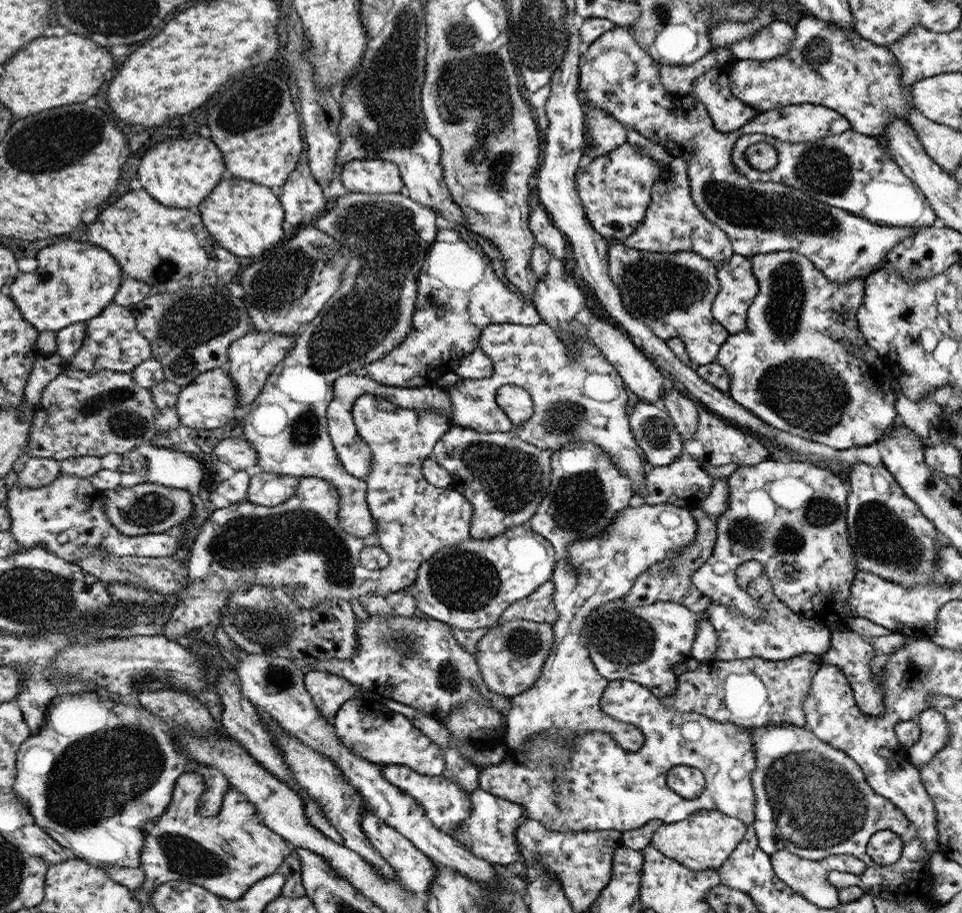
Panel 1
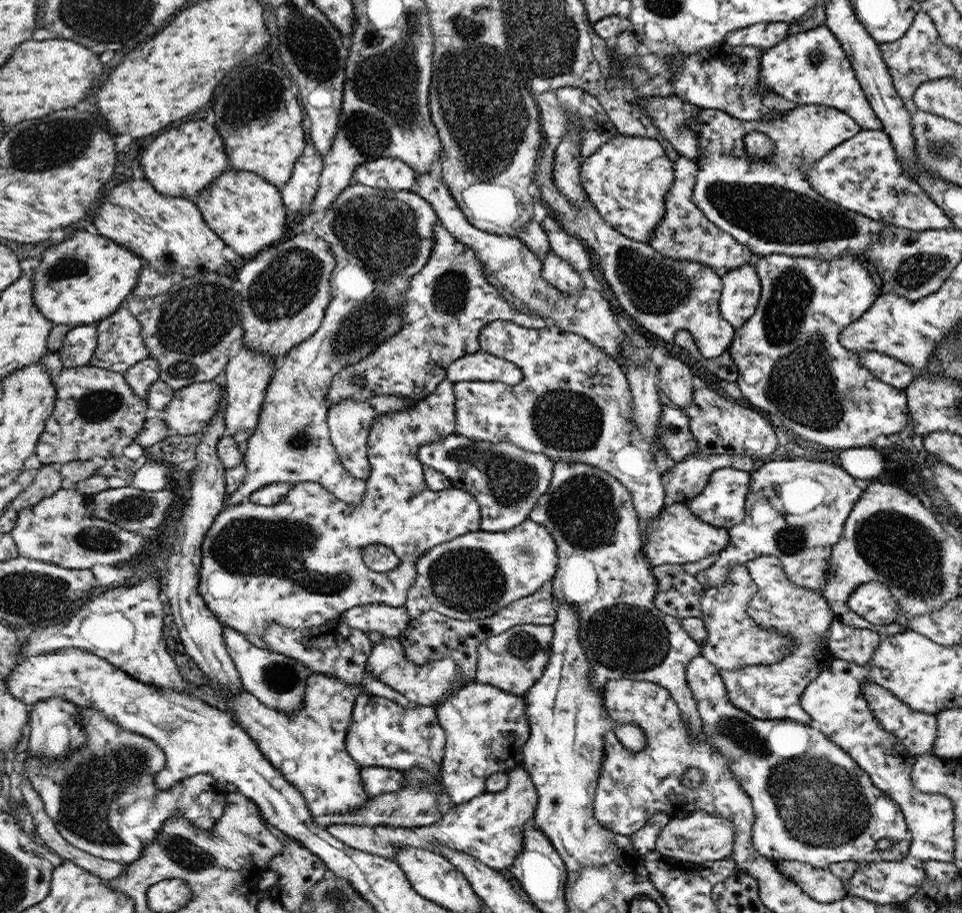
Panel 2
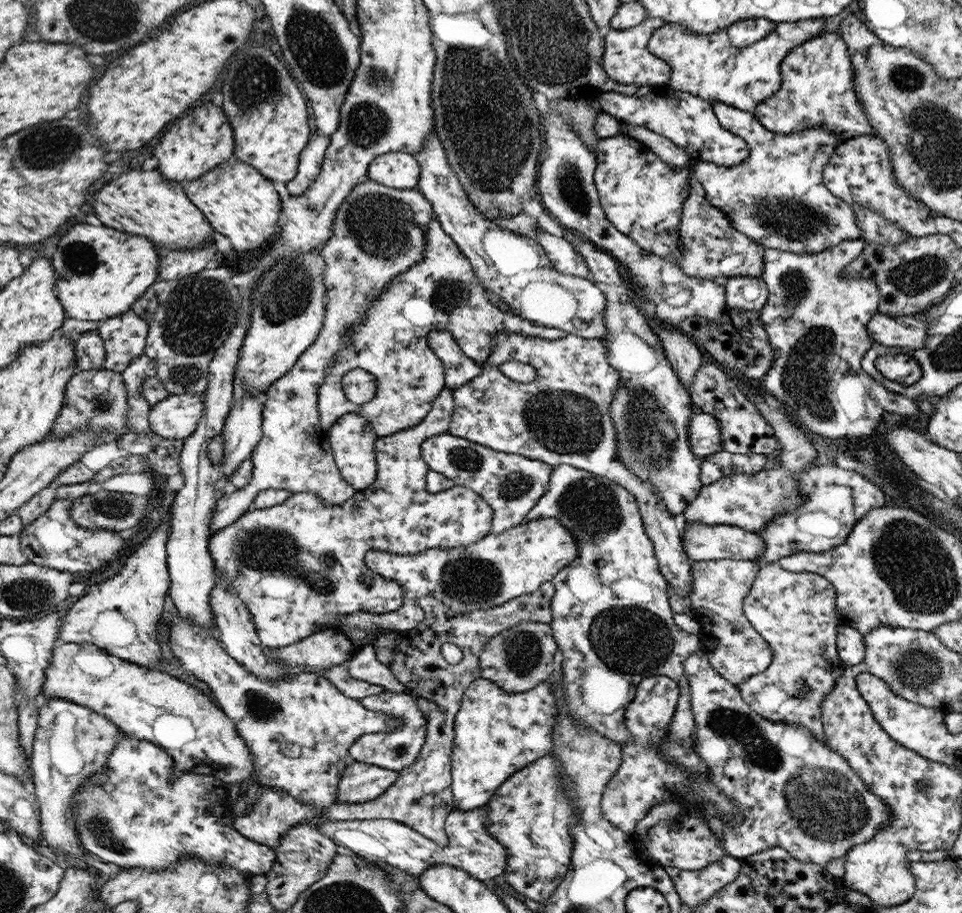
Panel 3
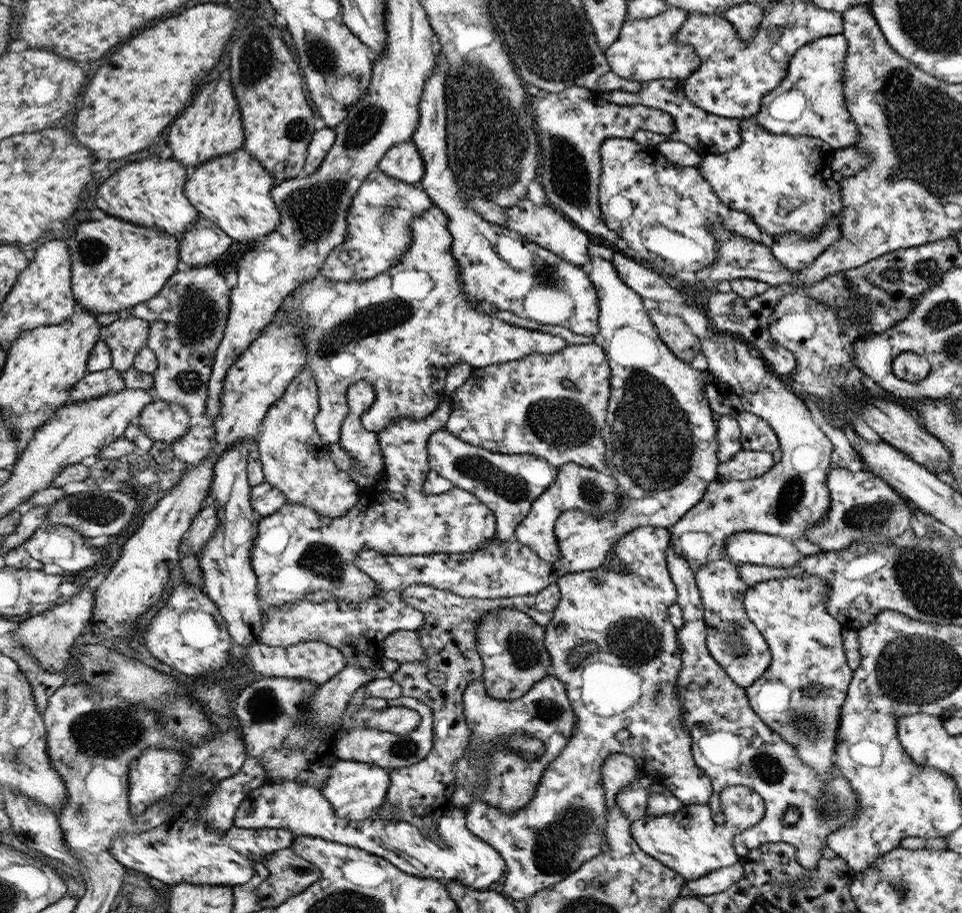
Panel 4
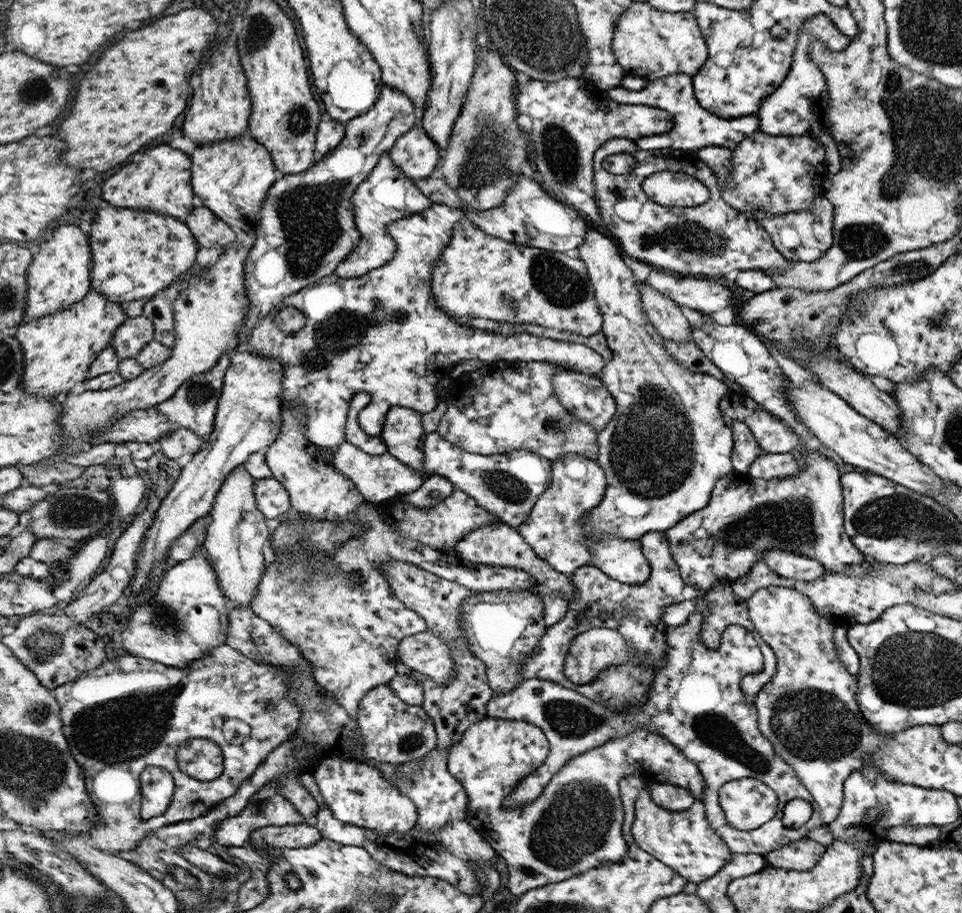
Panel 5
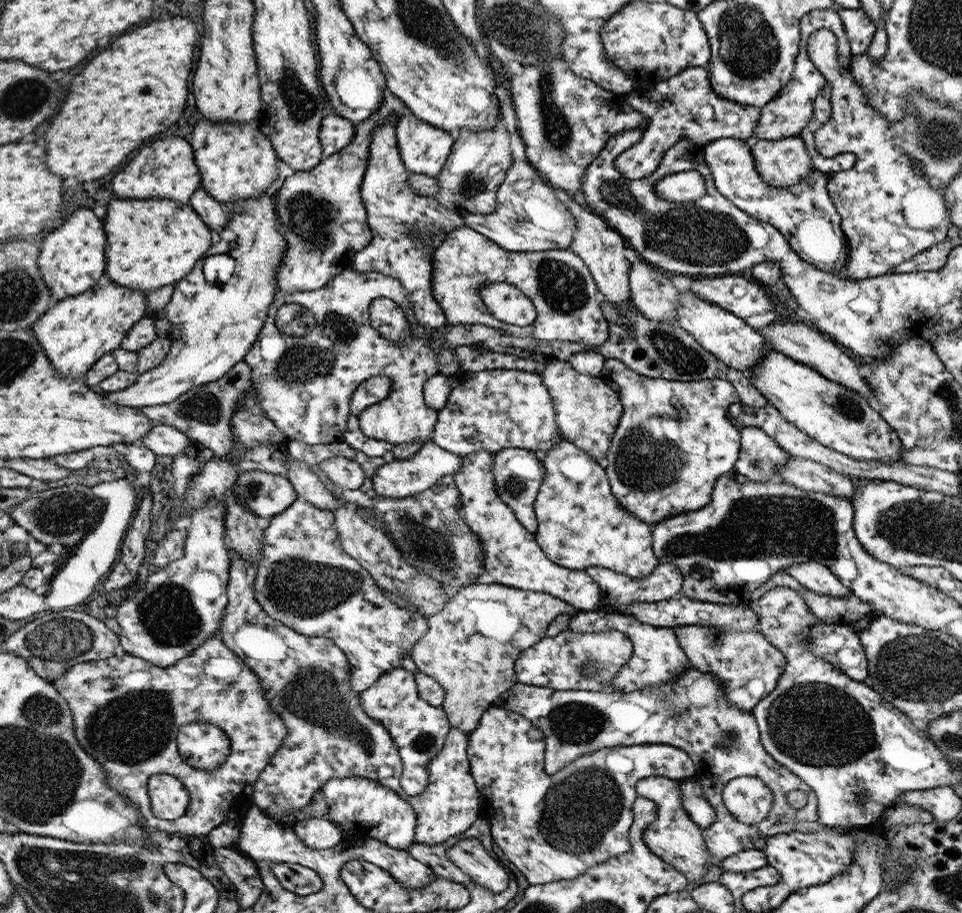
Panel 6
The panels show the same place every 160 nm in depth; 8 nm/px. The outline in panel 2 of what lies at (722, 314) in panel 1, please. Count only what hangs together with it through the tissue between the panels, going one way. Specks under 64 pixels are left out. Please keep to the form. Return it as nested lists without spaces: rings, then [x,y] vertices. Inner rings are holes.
[[[753,264],[732,271],[722,271],[724,290],[719,301],[720,314],[735,329],[742,327],[756,312],[761,303],[761,279]]]

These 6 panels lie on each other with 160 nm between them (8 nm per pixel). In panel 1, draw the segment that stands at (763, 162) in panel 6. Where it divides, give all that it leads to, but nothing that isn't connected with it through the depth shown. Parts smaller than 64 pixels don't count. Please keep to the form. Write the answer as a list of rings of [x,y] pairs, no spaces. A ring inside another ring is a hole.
[[[616,27],[609,32],[606,32],[603,36],[600,36],[598,40],[590,43],[588,50],[583,50],[580,58],[580,70],[579,70],[579,98],[584,99],[587,102],[589,108],[601,108],[605,110],[607,114],[611,114],[612,118],[615,118],[620,124],[623,124],[625,128],[635,128],[637,132],[642,133],[646,138],[657,142],[660,146],[668,148],[670,155],[673,159],[680,158],[684,159],[686,162],[687,175],[689,178],[689,185],[691,190],[692,198],[696,203],[696,206],[700,209],[700,212],[708,219],[714,222],[720,230],[728,233],[730,240],[732,240],[734,254],[739,254],[746,257],[753,257],[754,255],[765,255],[769,252],[778,252],[778,251],[794,251],[802,253],[805,257],[809,257],[811,261],[816,265],[818,269],[821,269],[822,272],[828,277],[829,280],[837,282],[837,284],[843,284],[843,282],[851,282],[855,276],[864,276],[872,274],[874,270],[883,262],[883,259],[890,251],[893,250],[898,244],[902,243],[903,240],[909,238],[914,234],[917,234],[921,227],[898,227],[898,226],[889,226],[889,225],[878,225],[874,224],[873,221],[866,220],[865,217],[860,217],[857,214],[842,210],[841,208],[836,208],[830,206],[829,204],[824,204],[818,200],[814,200],[812,197],[808,196],[806,193],[796,190],[791,186],[786,186],[782,182],[772,182],[772,181],[756,181],[750,182],[745,176],[742,176],[740,172],[737,171],[737,166],[734,165],[732,152],[734,143],[738,139],[744,136],[757,136],[761,135],[765,138],[780,139],[782,142],[789,143],[806,143],[810,141],[824,138],[826,135],[839,135],[841,132],[846,132],[846,130],[852,129],[852,124],[849,120],[846,120],[846,117],[842,116],[841,113],[836,112],[832,108],[826,108],[820,104],[796,104],[790,105],[787,107],[782,107],[780,109],[774,109],[769,111],[762,111],[757,114],[752,120],[749,120],[748,123],[743,124],[737,131],[732,132],[718,132],[714,128],[713,120],[709,115],[706,105],[703,105],[702,102],[694,100],[692,96],[681,96],[680,94],[672,93],[665,91],[664,86],[661,84],[661,75],[660,75],[660,64],[657,61],[654,61],[653,58],[649,55],[648,50],[642,48],[640,42],[633,37],[632,29],[628,27]]]

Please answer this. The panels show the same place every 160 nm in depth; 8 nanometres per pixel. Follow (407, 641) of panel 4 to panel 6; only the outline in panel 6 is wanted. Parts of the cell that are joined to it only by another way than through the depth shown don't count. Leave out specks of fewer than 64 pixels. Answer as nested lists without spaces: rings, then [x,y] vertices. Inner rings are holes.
[[[490,580],[474,582],[457,590],[438,614],[427,617],[429,631],[408,653],[418,670],[432,677],[444,689],[441,707],[448,714],[449,723],[469,735],[478,726],[483,711],[492,707],[502,693],[517,683],[516,661],[521,652],[541,643],[546,638],[549,624],[558,615],[568,613],[574,616],[578,612],[578,608],[567,604],[565,600],[545,592],[512,588]]]

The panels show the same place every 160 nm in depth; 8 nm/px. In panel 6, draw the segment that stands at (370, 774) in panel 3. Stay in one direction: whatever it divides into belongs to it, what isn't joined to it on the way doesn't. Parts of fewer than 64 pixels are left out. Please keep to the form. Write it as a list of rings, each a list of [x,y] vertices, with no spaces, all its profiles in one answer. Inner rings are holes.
[[[332,778],[321,788],[327,804],[328,820],[340,823],[360,839],[378,839],[392,848],[408,848],[416,842],[417,813],[407,798],[401,797],[394,789],[366,778]]]

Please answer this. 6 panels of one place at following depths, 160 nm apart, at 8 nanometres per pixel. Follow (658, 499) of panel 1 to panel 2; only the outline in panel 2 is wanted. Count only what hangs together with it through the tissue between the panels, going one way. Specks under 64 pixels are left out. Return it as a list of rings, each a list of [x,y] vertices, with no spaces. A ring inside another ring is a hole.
[[[690,455],[661,474],[665,485],[666,502],[688,503],[700,495],[714,471],[721,468],[755,471],[755,461],[754,457],[746,455]]]

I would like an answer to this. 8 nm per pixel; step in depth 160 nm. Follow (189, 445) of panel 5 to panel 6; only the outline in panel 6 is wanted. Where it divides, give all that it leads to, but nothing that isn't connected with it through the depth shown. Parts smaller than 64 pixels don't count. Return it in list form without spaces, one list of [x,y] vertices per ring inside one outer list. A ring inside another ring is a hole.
[[[156,424],[141,443],[151,448],[158,455],[176,456],[180,454],[191,440],[177,428],[169,424]]]

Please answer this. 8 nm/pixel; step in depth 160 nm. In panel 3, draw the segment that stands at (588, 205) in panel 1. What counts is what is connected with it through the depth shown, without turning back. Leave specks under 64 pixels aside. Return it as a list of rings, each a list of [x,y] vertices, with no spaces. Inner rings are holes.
[[[626,134],[600,139],[595,150],[598,156],[596,187],[610,222],[648,252],[672,261],[677,260],[681,255],[679,250],[681,216],[684,214],[684,202],[689,198],[689,168],[666,164],[666,161],[662,161],[642,141]]]

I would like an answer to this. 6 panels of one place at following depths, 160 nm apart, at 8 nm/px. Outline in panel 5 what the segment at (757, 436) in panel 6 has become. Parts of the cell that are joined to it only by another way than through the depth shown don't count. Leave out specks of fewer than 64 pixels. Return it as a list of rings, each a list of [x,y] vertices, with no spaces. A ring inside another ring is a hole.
[[[731,420],[733,428],[733,468],[742,473],[746,473],[748,467],[757,459],[762,452],[762,448],[755,441],[753,431],[744,421]]]

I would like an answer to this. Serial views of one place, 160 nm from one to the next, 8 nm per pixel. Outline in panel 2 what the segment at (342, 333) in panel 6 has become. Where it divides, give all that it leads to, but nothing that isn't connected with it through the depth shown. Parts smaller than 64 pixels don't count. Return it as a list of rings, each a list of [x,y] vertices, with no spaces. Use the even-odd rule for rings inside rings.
[[[436,224],[436,242],[433,246],[432,257],[422,270],[413,276],[409,284],[409,290],[401,301],[401,311],[404,314],[405,324],[402,330],[385,340],[377,350],[366,359],[356,364],[343,367],[343,370],[335,376],[333,384],[327,396],[327,404],[331,407],[336,402],[344,399],[365,401],[374,395],[398,395],[409,400],[408,407],[413,407],[419,400],[424,400],[432,394],[437,386],[445,379],[449,366],[463,356],[474,354],[481,350],[480,334],[482,328],[495,320],[505,320],[518,326],[531,329],[541,329],[551,325],[550,320],[536,316],[536,314],[522,314],[512,308],[496,288],[490,288],[490,282],[486,280],[482,272],[482,260],[477,254],[461,241],[457,240],[444,225]],[[363,378],[363,385],[357,385],[355,380]]]

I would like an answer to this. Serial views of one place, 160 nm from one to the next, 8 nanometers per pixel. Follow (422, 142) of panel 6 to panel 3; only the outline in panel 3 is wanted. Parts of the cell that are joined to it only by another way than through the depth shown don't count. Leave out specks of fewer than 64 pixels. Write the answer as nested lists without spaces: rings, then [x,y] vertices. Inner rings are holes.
[[[391,152],[370,164],[366,178],[388,188],[406,190],[420,185],[420,174],[421,166],[416,156],[408,152]]]

